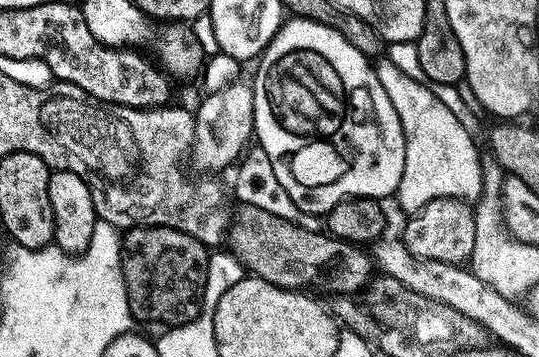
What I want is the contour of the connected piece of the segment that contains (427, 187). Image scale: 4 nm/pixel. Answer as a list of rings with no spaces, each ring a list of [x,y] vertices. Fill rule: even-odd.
[[[389,57],[380,58],[376,64],[375,79],[384,87],[386,102],[402,127],[401,166],[395,183],[400,207],[411,215],[433,198],[454,197],[463,202],[476,202],[482,190],[482,175],[479,149],[472,141],[472,134],[465,131],[422,80],[407,75]]]

